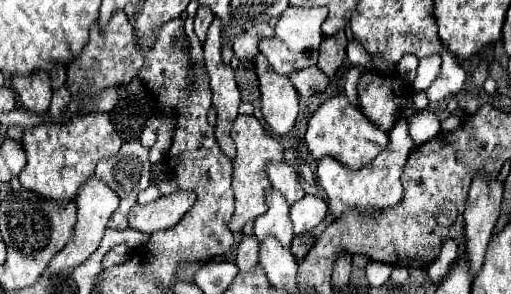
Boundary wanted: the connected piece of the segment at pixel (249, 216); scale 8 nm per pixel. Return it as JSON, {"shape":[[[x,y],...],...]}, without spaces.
{"shape":[[[238,115],[232,125],[230,137],[236,143],[236,163],[232,173],[232,191],[236,199],[236,211],[230,219],[230,231],[240,233],[248,221],[254,221],[258,215],[266,211],[266,193],[272,187],[266,175],[266,165],[284,159],[284,145],[278,139],[270,137],[254,115]]]}

